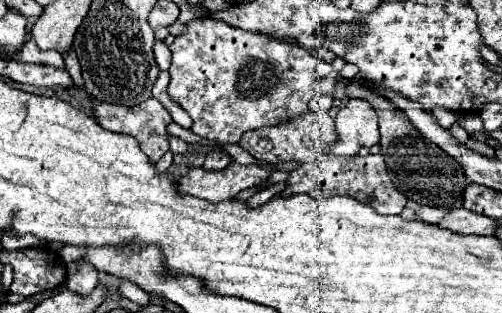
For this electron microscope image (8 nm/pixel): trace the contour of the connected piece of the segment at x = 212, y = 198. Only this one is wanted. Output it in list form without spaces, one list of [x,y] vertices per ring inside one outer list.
[[[234,162],[220,172],[206,172],[202,168],[196,168],[178,180],[178,190],[180,194],[190,194],[206,202],[218,204],[234,198],[244,188],[260,184],[270,174],[272,174],[270,168],[262,168],[256,164],[240,166]]]

